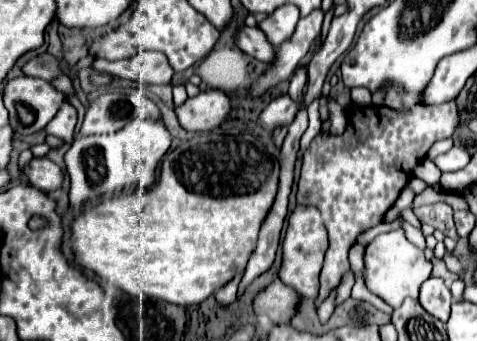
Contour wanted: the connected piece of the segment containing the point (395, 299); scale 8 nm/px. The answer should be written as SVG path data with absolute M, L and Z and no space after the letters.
M402 229L382 233L366 247L368 287L372 287L372 293L382 297L392 307L400 307L406 297L418 299L420 285L430 277L430 273L432 273L432 263L414 243L406 239Z

